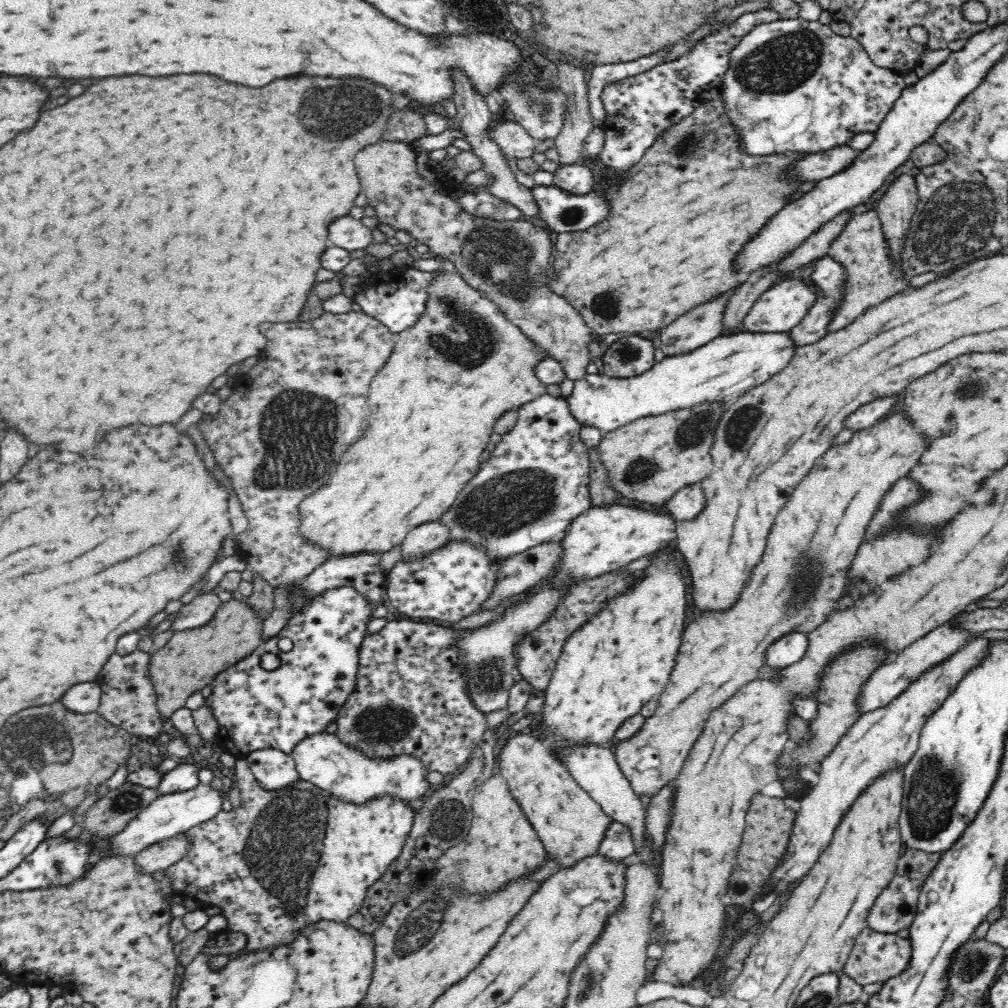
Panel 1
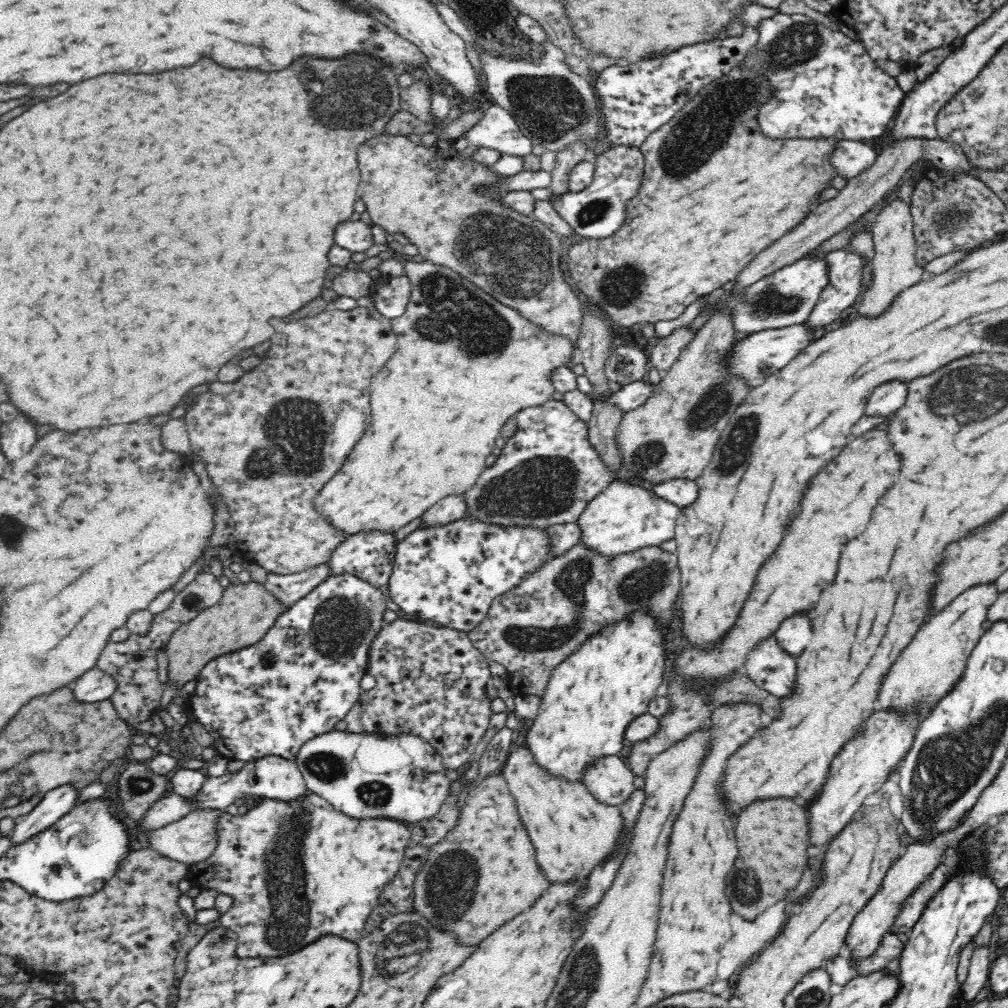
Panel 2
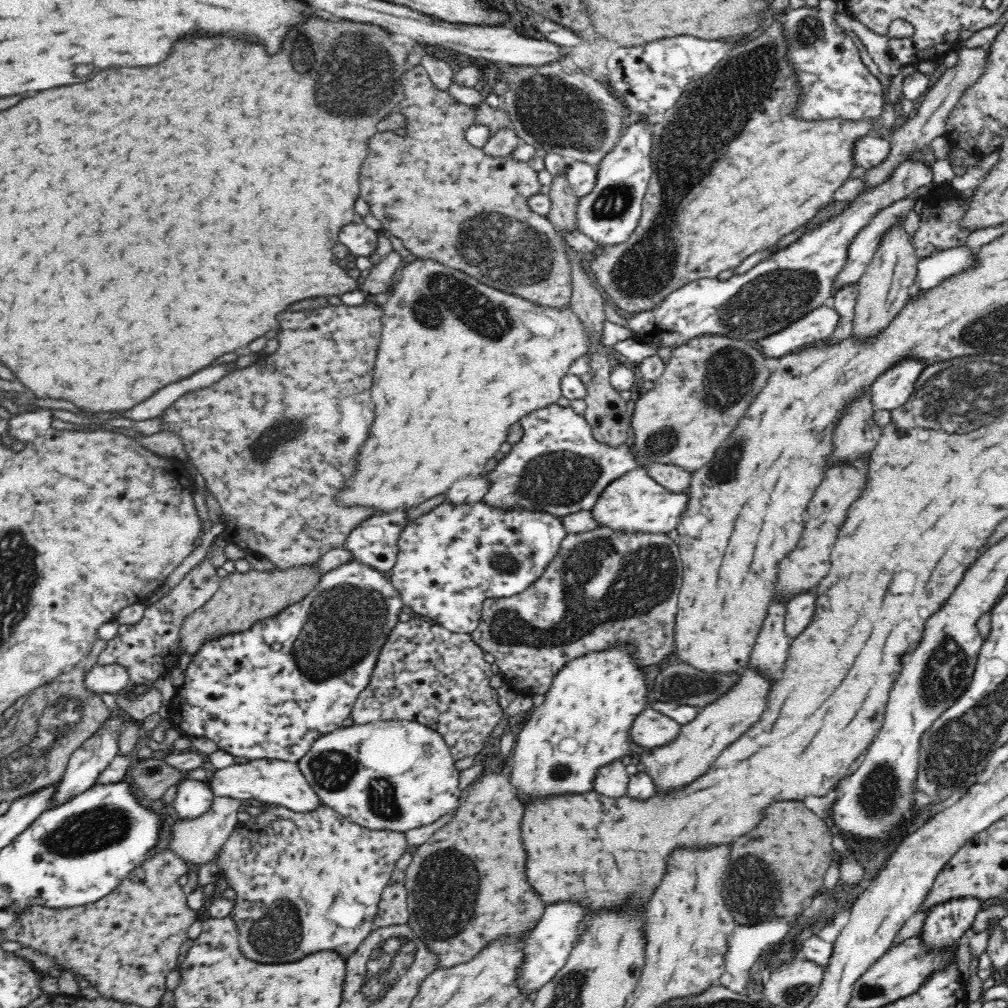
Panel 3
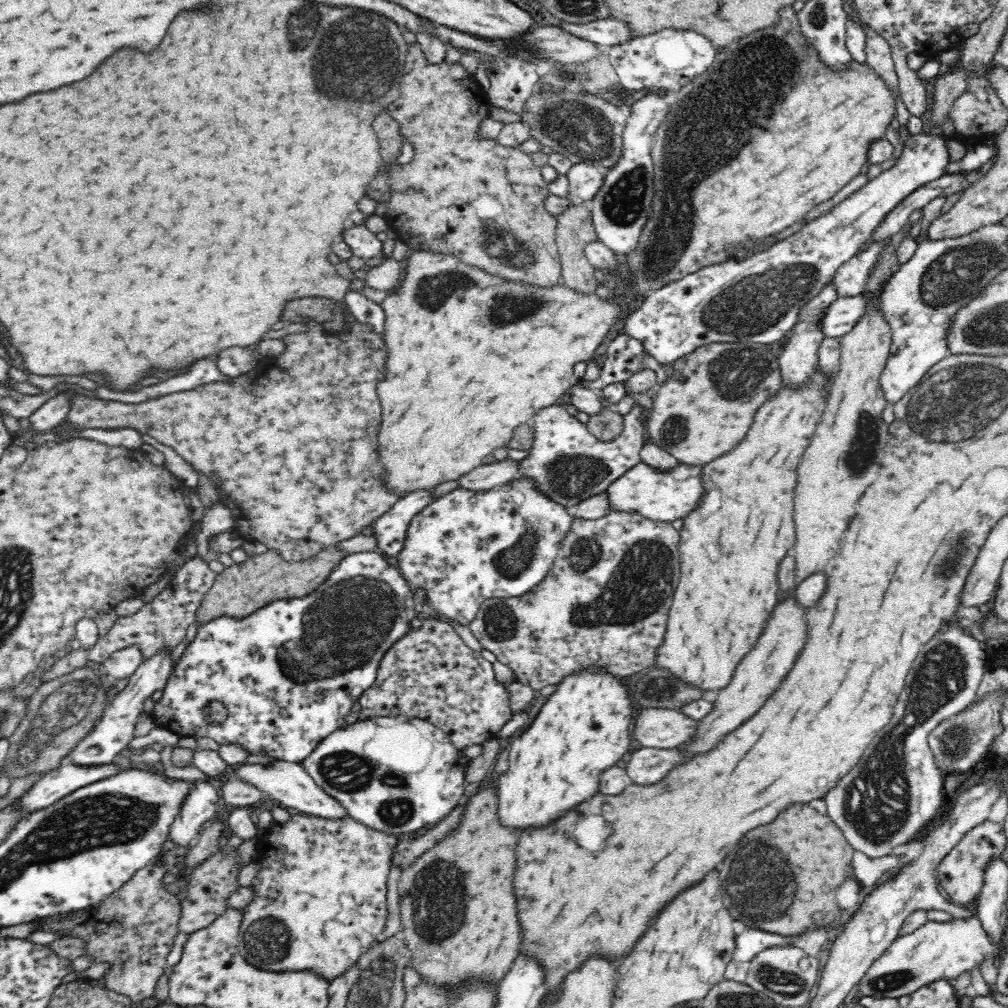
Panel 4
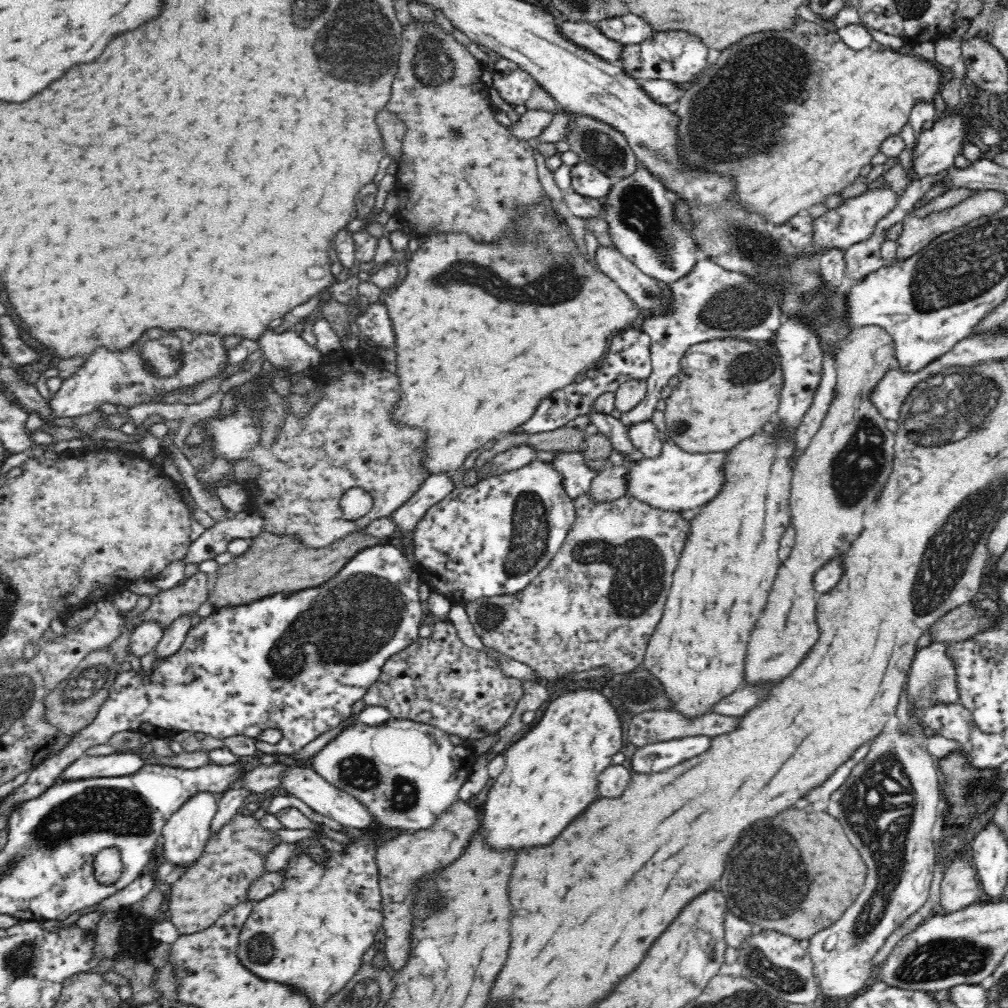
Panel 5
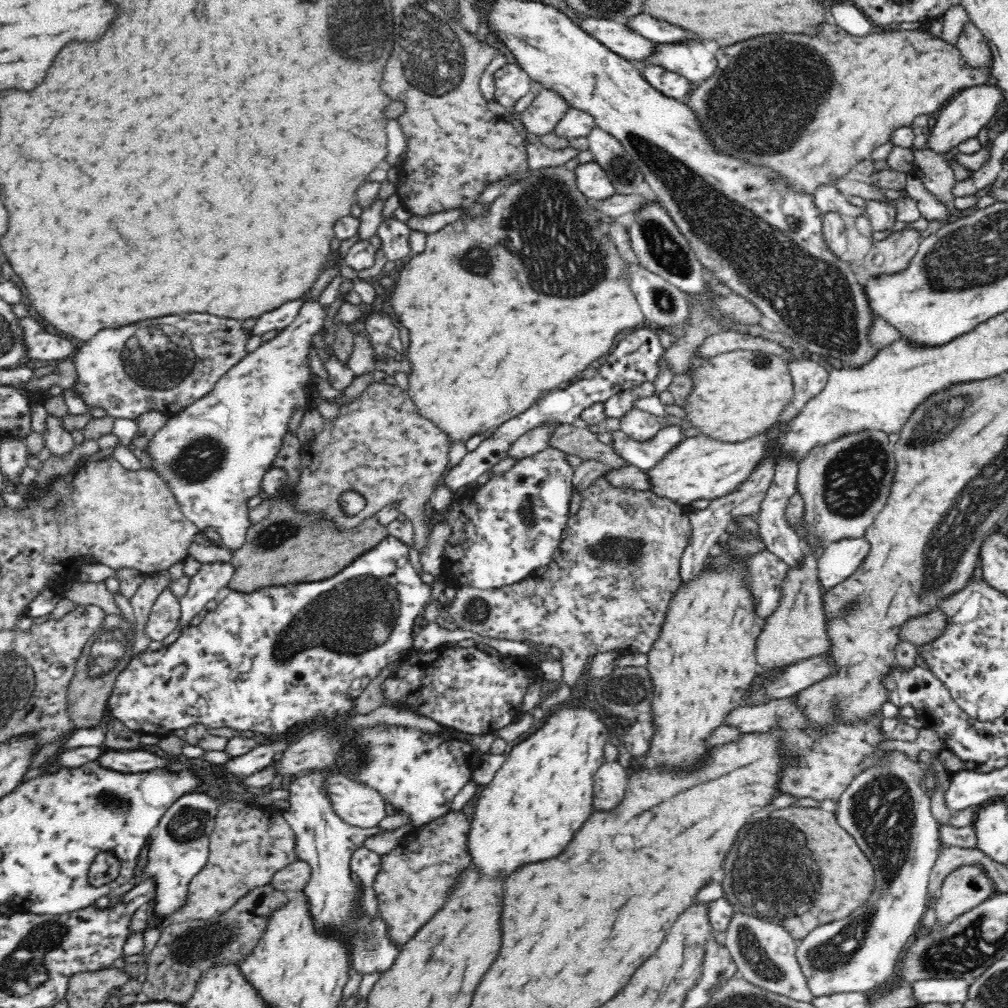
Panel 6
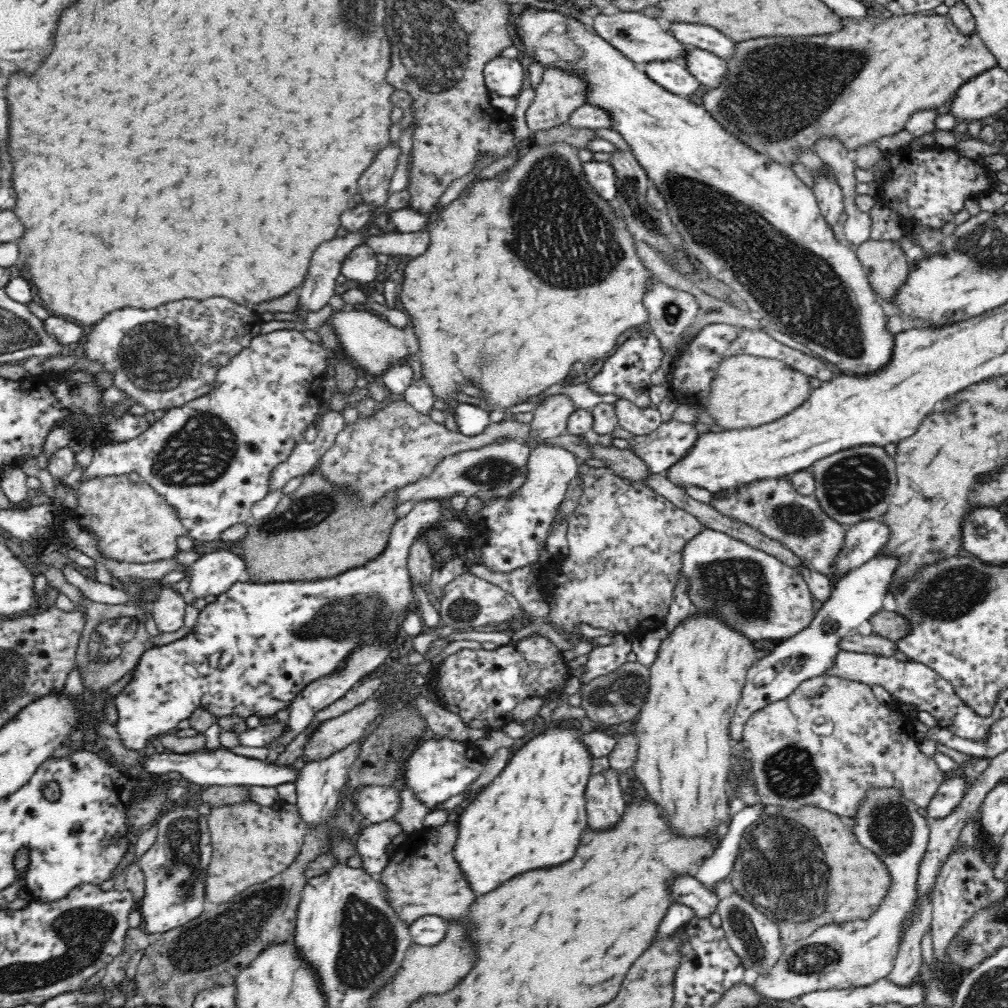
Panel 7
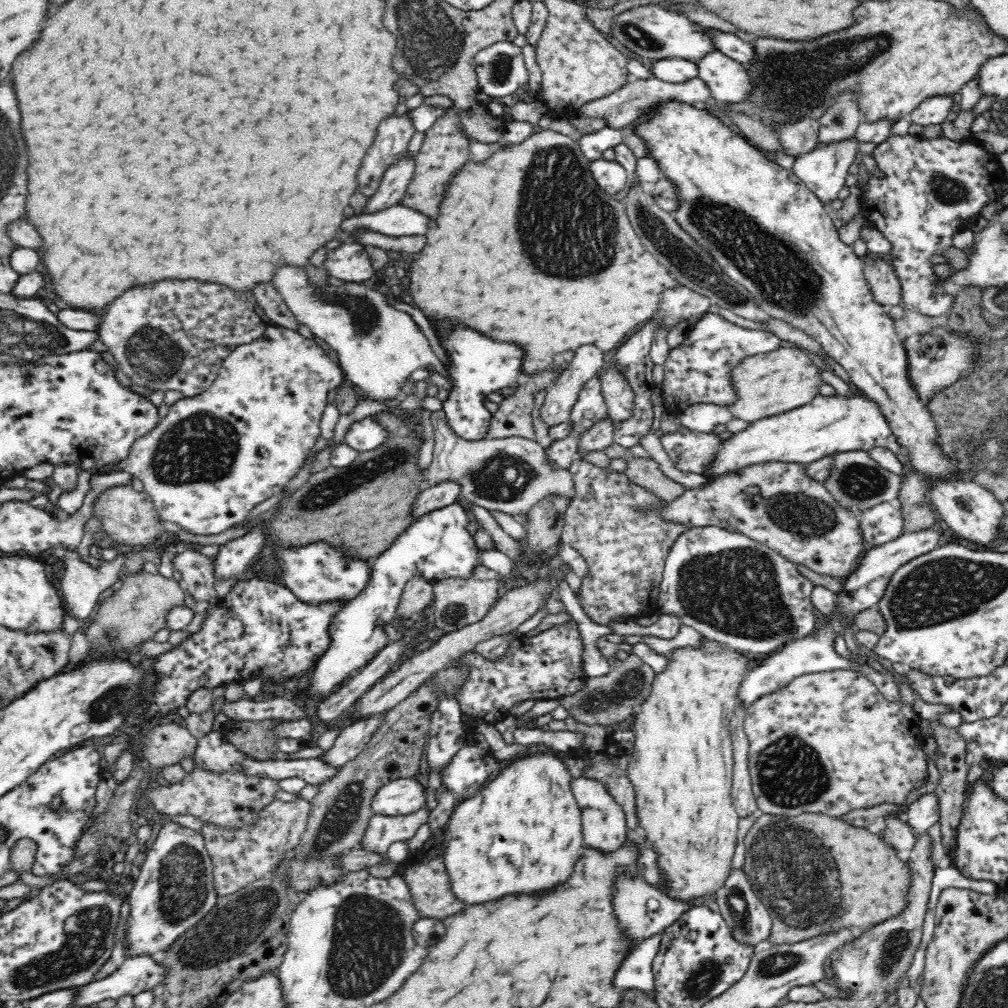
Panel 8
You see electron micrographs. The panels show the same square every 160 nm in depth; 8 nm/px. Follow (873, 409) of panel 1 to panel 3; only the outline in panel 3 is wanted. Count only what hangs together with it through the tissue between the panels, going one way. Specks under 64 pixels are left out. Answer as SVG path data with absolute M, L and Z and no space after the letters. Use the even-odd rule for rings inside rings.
M906 359L880 375L871 384L870 401L874 409L892 412L903 407L925 367L918 359Z

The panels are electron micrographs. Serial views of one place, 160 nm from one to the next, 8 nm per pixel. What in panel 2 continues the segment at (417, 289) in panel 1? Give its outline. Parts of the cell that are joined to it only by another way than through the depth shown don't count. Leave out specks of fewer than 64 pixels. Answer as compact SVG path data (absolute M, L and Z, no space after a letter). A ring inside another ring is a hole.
M382 275L373 280L369 298L374 303L373 308L389 321L393 321L407 311L411 292L412 285L408 277Z

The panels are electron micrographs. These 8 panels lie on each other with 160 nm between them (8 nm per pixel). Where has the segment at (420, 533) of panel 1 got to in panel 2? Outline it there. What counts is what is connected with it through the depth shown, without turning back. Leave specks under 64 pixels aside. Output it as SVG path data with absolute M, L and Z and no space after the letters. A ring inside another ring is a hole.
M462 495L447 496L439 500L434 506L431 506L420 520L420 529L429 529L432 527L441 527L453 523L454 521L464 519L466 512L466 503Z

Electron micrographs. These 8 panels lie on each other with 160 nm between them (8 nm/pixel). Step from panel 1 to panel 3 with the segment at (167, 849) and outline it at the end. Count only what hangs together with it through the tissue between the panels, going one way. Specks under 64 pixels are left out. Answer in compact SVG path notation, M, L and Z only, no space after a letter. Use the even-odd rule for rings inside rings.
M214 797L212 806L198 818L177 818L169 826L166 848L184 862L203 865L212 861L238 822L236 814L241 809L240 802L241 800L230 797Z

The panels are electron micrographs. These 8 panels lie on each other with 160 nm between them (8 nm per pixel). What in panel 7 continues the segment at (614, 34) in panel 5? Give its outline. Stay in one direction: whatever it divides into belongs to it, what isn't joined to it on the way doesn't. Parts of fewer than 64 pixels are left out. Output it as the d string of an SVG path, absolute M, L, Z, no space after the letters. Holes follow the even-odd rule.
M664 23L666 31L670 31L676 40L684 46L712 51L716 56L726 59L734 54L734 42L730 42L724 34L708 26L694 26L684 23Z

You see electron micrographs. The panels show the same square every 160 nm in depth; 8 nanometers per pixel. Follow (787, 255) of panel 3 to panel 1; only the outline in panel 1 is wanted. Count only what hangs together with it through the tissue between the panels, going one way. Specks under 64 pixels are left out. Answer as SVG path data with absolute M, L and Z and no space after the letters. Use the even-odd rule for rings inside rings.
M799 275L782 279L772 285L752 305L750 312L744 317L744 328L754 333L781 333L791 331L808 314L816 303L816 295L812 291L811 280L802 280Z

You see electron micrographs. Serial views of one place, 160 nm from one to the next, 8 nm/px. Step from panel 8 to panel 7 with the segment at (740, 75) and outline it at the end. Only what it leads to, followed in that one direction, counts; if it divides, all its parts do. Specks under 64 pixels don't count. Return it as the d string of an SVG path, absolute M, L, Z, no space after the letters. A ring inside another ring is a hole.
M688 48L679 61L707 88L716 88L728 73L725 58L701 48Z

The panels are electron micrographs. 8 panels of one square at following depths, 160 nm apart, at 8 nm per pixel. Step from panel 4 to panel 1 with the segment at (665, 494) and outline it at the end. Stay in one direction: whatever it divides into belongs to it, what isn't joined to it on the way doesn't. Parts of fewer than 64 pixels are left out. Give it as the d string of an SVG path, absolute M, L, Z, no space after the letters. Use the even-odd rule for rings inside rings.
M621 503L609 507L591 507L574 519L568 534L560 542L562 554L560 562L548 576L538 584L528 588L524 598L508 606L500 618L492 623L470 631L453 630L457 634L458 664L456 671L463 674L467 686L466 695L476 705L478 711L488 714L497 710L508 711L510 689L515 686L517 674L516 648L520 642L544 626L563 602L574 585L586 579L618 571L643 556L664 548L670 540L676 538L676 520L672 515L660 509L640 510L638 505Z

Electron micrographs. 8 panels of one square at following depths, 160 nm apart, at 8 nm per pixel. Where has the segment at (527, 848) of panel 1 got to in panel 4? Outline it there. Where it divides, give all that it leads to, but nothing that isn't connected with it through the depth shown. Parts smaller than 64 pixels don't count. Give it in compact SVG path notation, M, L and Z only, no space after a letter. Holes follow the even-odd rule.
M489 787L479 790L473 796L463 801L462 818L458 822L458 826L446 834L442 840L438 840L434 846L430 846L424 854L416 857L410 866L403 868L402 874L398 881L399 892L399 909L400 921L402 925L401 935L404 937L410 952L412 953L412 966L428 981L434 984L450 984L450 982L458 982L464 978L494 978L502 982L502 978L506 976L506 972L510 970L514 958L518 956L518 948L522 942L522 932L520 932L520 922L518 922L518 912L516 912L516 894L514 894L514 880L506 880L512 876L514 872L514 850L516 850L516 842L520 838L520 832L504 828L498 820L498 795L497 787Z

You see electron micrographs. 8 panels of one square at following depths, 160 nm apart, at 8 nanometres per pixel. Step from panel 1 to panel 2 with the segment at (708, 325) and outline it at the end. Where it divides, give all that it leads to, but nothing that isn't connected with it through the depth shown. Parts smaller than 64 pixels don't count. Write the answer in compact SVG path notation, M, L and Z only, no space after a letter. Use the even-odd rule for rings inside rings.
M688 324L677 327L665 337L651 343L647 353L652 366L665 373L679 357L679 354L692 342L698 329L692 329Z

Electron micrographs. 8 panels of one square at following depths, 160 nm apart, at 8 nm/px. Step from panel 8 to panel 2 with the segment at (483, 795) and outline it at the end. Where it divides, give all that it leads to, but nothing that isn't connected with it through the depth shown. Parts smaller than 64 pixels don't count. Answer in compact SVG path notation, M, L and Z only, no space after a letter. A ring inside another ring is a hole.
M635 611L632 612L628 617L625 617L622 621L607 625L602 628L598 633L594 634L586 643L583 643L574 653L572 653L566 660L562 660L556 668L554 668L552 675L550 676L549 682L547 683L546 690L541 696L541 703L538 714L532 722L532 726L528 728L526 746L528 749L534 753L533 760L537 762L545 770L549 770L550 774L554 776L561 776L562 778L567 778L568 780L582 780L582 772L588 764L592 764L596 758L600 756L616 756L623 755L628 744L624 738L625 728L635 719L638 718L642 713L648 713L648 704L650 700L656 696L656 689L662 684L666 660L668 656L666 655L667 650L665 645L667 640L665 639L664 629L660 632L660 623L656 622L654 615L648 614L646 611Z

